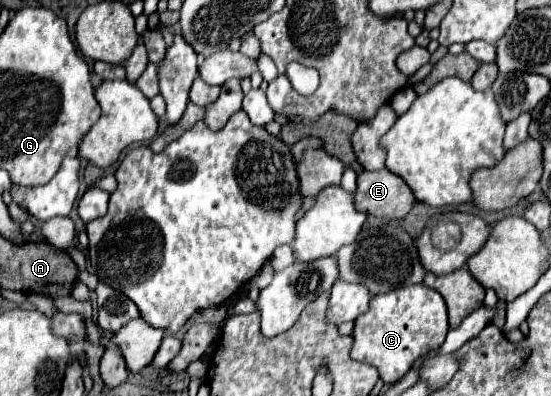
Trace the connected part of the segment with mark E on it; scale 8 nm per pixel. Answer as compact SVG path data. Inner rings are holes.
M388 169L362 171L358 175L356 205L360 211L386 219L402 219L414 203L416 199L404 179Z

